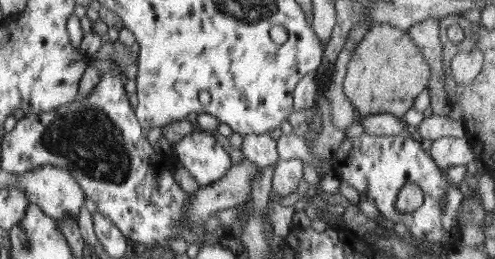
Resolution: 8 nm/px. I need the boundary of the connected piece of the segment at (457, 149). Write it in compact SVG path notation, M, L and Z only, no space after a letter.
M440 137L433 140L428 146L431 150L431 157L435 163L438 163L439 171L443 173L445 180L448 180L447 169L449 167L467 164L475 159L471 144L466 137Z

